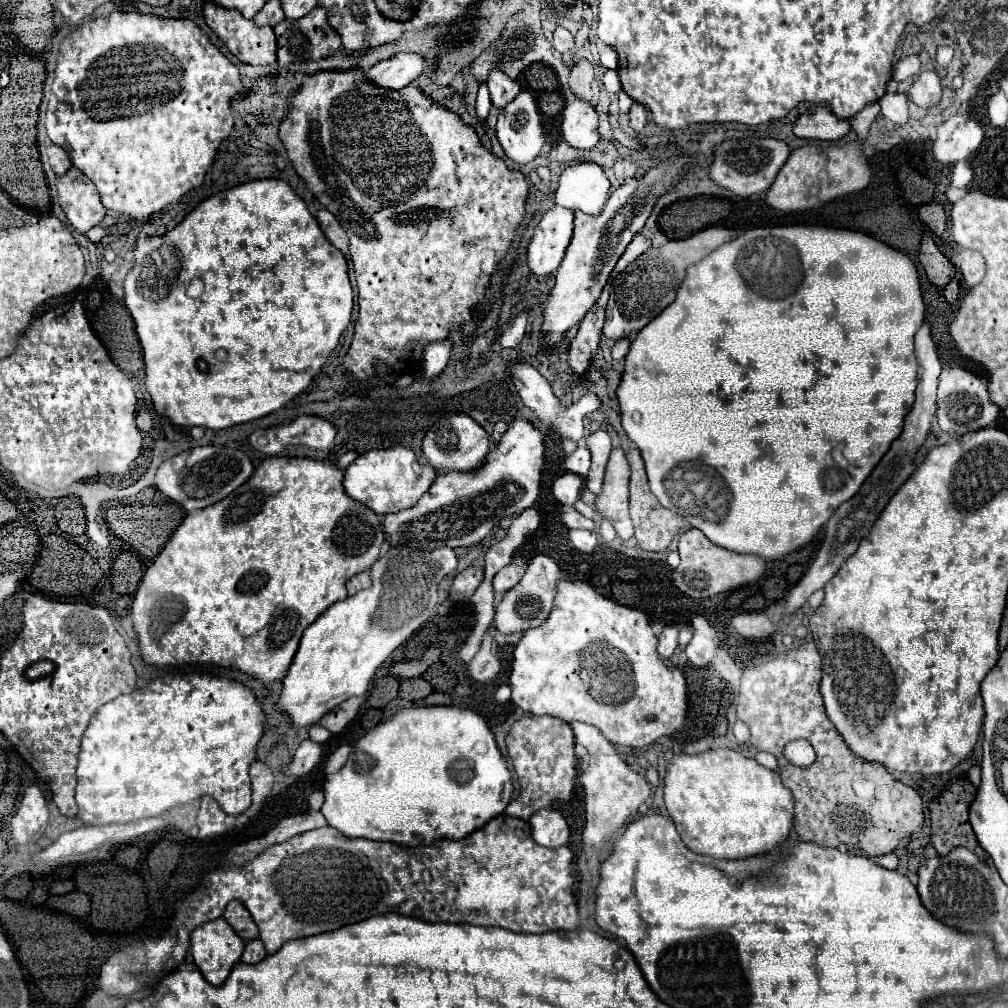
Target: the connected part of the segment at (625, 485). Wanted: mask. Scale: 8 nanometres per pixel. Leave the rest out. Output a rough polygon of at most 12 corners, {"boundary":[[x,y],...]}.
{"boundary":[[613,449],[595,507],[621,539],[629,519],[629,463]]}

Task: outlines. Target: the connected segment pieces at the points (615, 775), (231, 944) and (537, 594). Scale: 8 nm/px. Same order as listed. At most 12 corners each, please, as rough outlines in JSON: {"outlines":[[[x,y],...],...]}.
{"outlines":[[[571,721],[589,751],[583,843],[603,847],[651,795],[593,725]],[[219,917],[191,931],[191,955],[211,985],[223,985],[245,947]],[[547,555],[497,605],[503,635],[541,627],[565,579]]]}

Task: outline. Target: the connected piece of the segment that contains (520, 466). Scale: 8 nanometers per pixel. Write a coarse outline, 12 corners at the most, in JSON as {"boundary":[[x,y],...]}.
{"boundary":[[513,417],[473,471],[385,515],[391,545],[477,545],[535,503],[545,433]]}

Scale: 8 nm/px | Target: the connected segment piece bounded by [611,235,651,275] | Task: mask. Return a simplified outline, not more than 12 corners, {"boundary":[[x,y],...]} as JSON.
{"boundary":[[643,235],[633,237],[611,275],[635,261],[651,247],[651,241]]}

